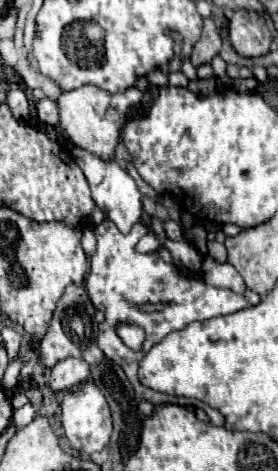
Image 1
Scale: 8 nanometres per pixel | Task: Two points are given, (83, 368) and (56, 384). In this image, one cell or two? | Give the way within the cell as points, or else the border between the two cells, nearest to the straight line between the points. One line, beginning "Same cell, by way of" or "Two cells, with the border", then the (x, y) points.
Same cell, by way of (61, 383)

